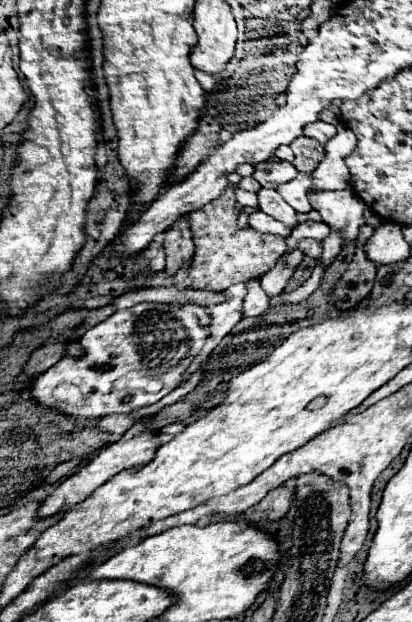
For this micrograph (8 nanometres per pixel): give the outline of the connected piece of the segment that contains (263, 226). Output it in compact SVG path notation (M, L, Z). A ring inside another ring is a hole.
M264 212L250 214L250 228L256 228L258 232L268 232L268 234L280 234L280 236L290 236L294 230L294 226L282 224Z

